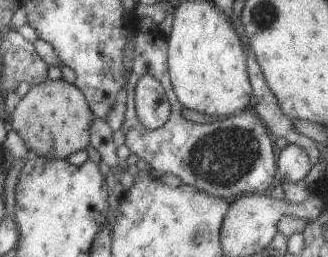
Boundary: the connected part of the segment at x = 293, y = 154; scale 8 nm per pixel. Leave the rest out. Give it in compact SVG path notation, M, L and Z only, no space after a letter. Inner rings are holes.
M288 143L282 150L277 151L277 166L281 180L299 182L304 179L312 167L306 149L301 148L298 144Z

